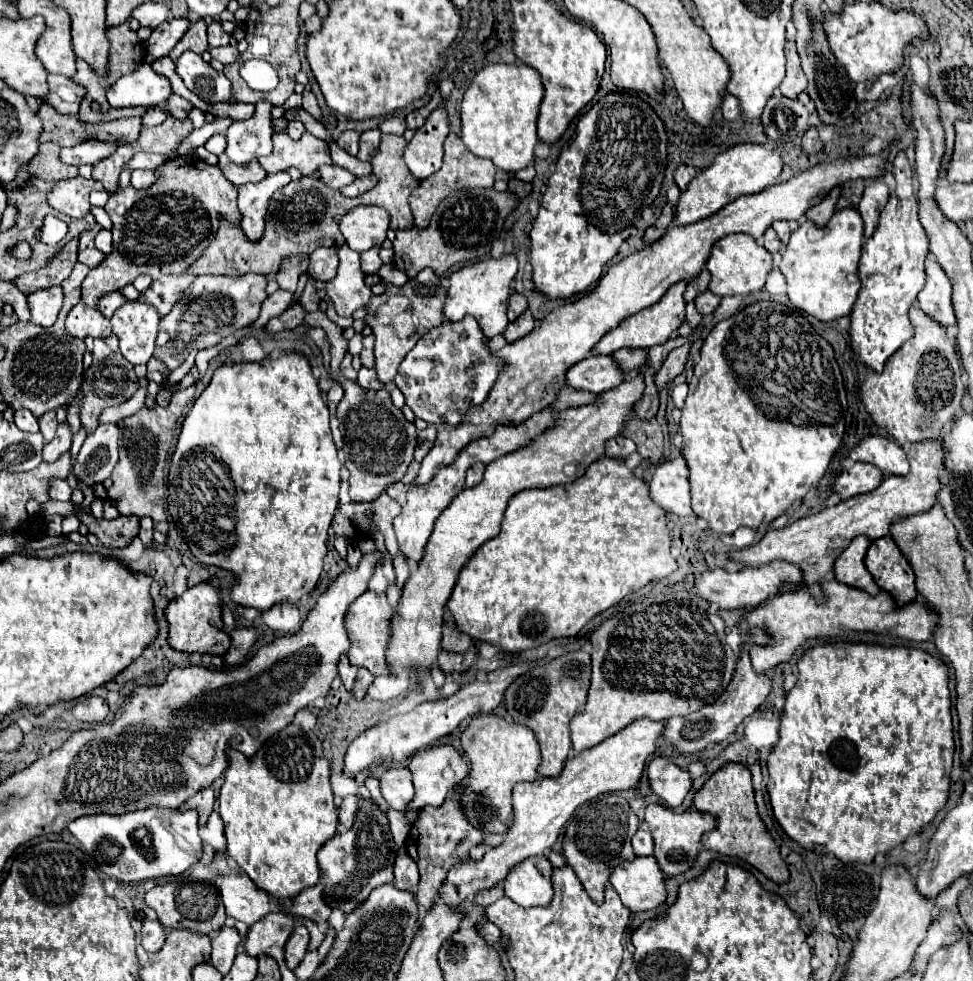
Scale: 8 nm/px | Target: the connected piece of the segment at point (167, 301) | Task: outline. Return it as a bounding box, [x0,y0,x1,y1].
[140,275,194,317]

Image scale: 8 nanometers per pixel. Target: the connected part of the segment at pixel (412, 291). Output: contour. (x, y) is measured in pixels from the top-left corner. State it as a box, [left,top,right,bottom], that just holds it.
[364,269,446,383]

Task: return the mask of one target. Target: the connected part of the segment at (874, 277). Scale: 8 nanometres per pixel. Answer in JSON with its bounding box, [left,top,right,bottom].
[850,153,928,373]

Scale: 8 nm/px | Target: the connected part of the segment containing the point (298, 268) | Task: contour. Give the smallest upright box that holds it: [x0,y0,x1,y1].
[276,255,308,293]

